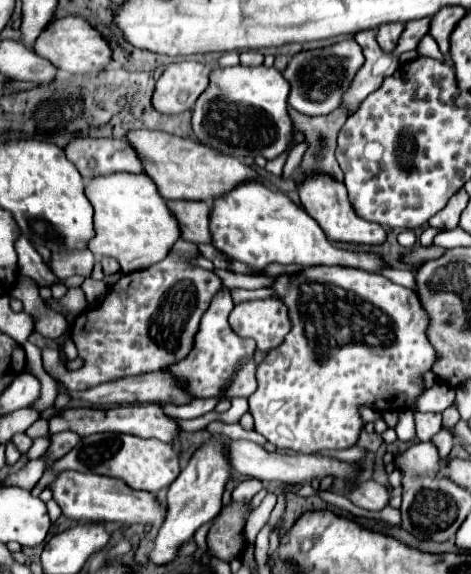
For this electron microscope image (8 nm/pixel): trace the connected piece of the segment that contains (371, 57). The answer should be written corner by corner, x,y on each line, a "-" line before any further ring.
367,29
367,31
361,31
353,37
361,49
363,49
363,55
365,55
365,65
361,67
361,71
357,73
357,77
353,79
349,91
345,93
343,97
343,103
341,107
347,107
351,113
357,111
357,107
361,105
361,101
373,93
375,89
381,87
383,79
391,73
397,71
399,67
399,59
393,57
391,53
385,53
377,39
375,39
375,31
373,29

